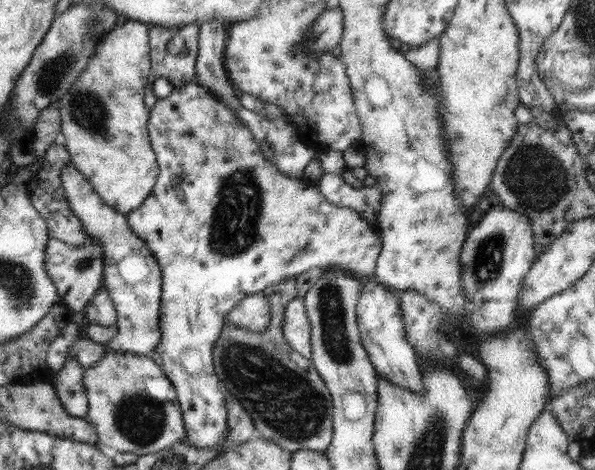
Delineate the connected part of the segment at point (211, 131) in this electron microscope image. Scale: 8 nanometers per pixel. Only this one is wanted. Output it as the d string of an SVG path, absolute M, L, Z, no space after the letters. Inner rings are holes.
M189 81L184 85L173 87L171 93L166 98L158 98L155 106L150 109L149 120L147 123L150 145L156 154L156 161L159 167L159 176L157 184L153 187L150 195L141 203L139 208L132 210L128 214L127 220L131 230L146 244L150 254L157 259L158 268L162 276L162 293L160 302L160 313L158 314L158 328L161 331L161 338L158 345L154 348L150 356L159 368L165 373L165 376L171 381L175 391L177 391L177 400L183 413L183 423L185 423L186 442L197 448L211 448L217 450L217 454L225 454L229 446L225 447L225 442L229 440L227 425L227 404L225 403L224 391L219 377L215 375L213 366L213 345L217 340L221 329L225 323L225 317L230 311L239 304L246 296L264 291L267 287L280 283L285 279L300 275L312 268L341 269L351 272L355 276L364 280L375 280L374 272L376 262L382 249L381 235L366 220L359 216L358 212L350 208L338 207L331 204L317 188L317 183L311 183L302 179L289 178L281 174L278 168L270 163L261 152L257 141L253 138L253 133L249 127L245 126L239 120L236 112L229 108L221 99L218 99L208 88L205 88L197 81ZM191 348L199 350L201 364L203 368L197 374L189 374L187 368L181 364L181 350Z

